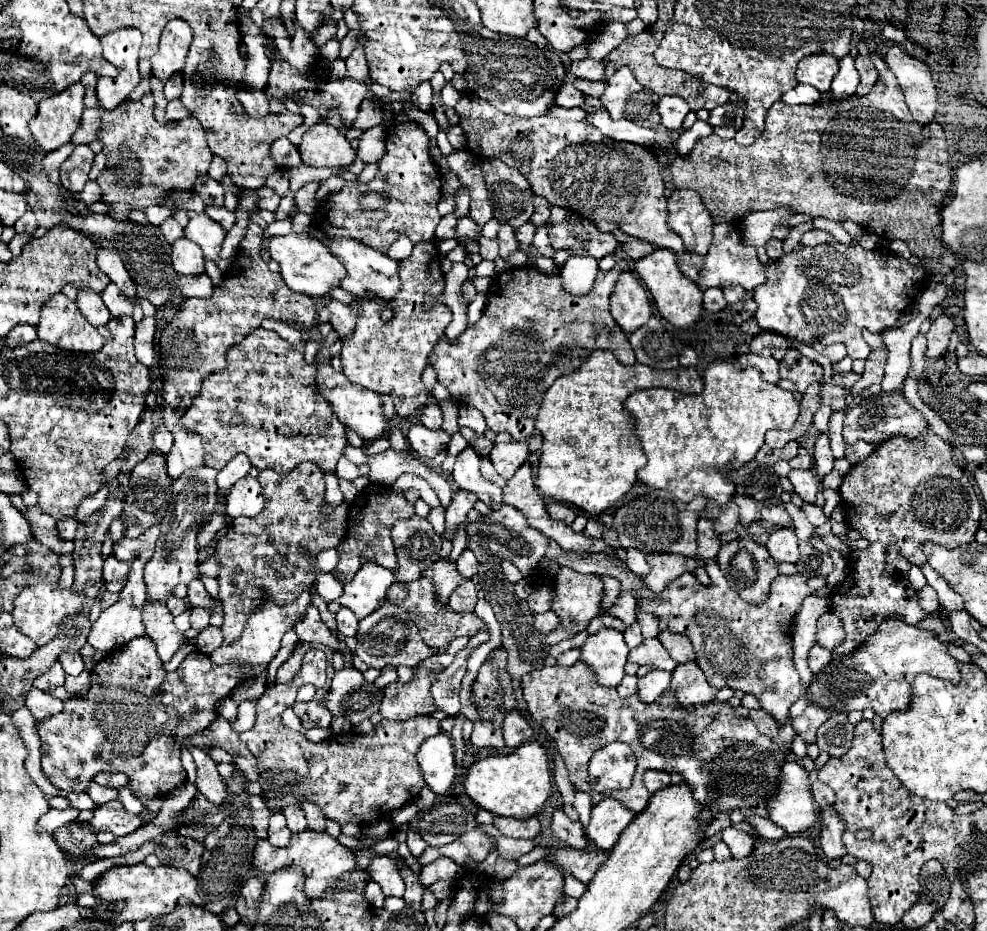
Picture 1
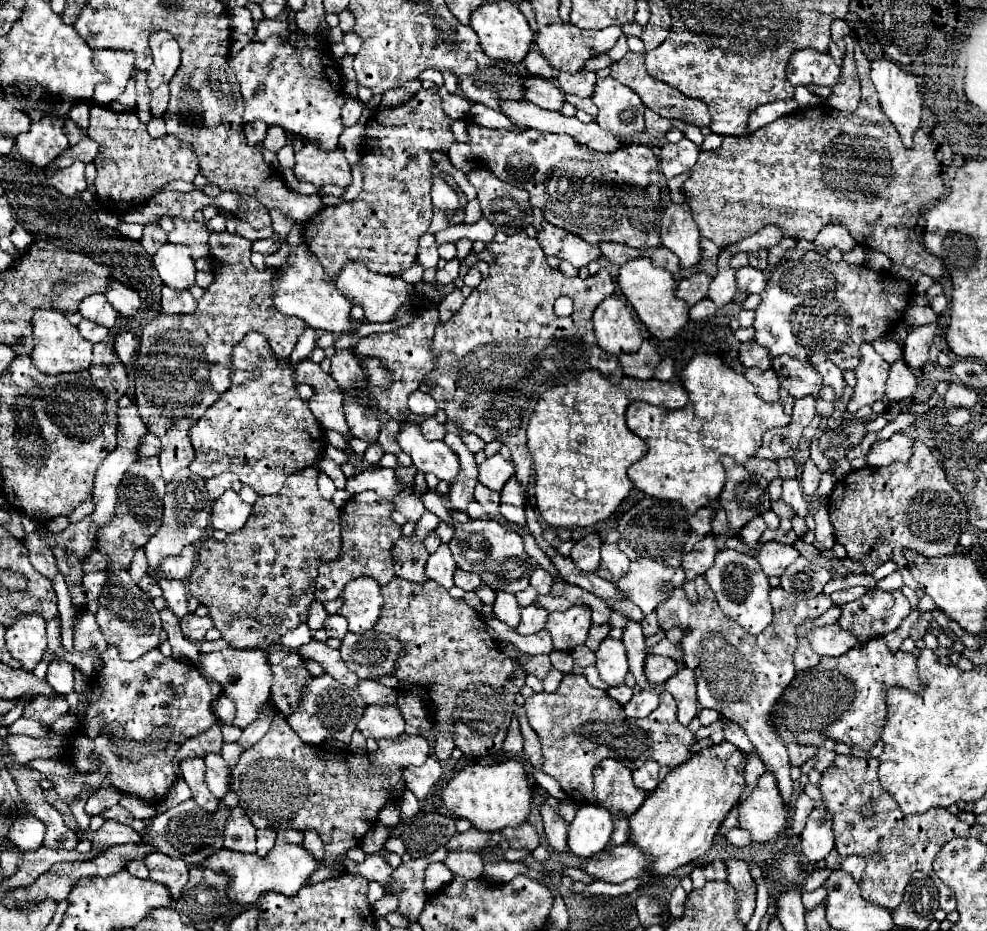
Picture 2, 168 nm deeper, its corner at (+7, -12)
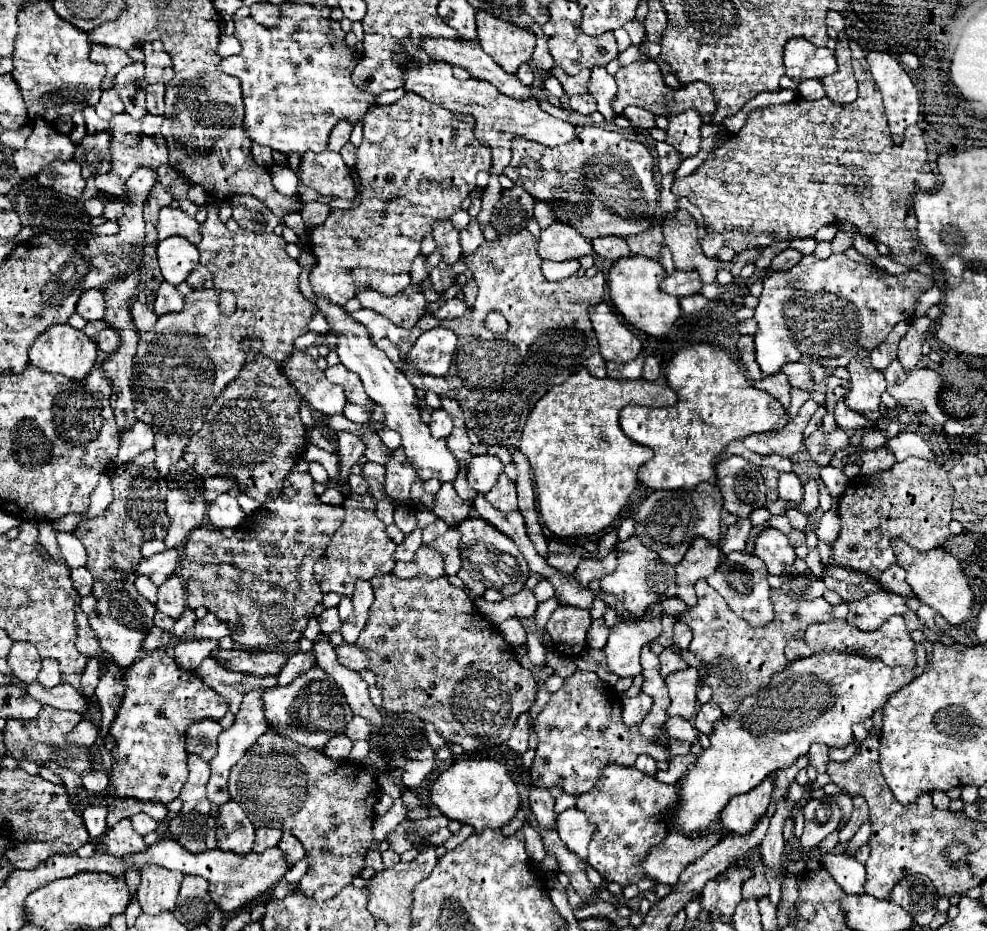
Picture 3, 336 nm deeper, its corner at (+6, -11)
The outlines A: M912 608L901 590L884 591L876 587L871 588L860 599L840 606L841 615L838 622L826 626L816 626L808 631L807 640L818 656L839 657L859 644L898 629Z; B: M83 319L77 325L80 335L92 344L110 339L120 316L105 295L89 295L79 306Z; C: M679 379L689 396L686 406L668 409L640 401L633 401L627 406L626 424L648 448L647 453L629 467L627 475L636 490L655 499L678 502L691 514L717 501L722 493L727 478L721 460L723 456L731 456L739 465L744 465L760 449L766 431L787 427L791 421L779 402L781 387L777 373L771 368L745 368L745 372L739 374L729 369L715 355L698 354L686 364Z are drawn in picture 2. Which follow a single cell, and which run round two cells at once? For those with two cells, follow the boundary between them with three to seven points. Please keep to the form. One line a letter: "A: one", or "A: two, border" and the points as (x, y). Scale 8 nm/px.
A: two, border (836, 622), (845, 628), (859, 643)
B: two, border (83, 318), (89, 318), (112, 331)
C: two, border (743, 373), (743, 376), (757, 388), (757, 393), (761, 398), (767, 401), (778, 402)

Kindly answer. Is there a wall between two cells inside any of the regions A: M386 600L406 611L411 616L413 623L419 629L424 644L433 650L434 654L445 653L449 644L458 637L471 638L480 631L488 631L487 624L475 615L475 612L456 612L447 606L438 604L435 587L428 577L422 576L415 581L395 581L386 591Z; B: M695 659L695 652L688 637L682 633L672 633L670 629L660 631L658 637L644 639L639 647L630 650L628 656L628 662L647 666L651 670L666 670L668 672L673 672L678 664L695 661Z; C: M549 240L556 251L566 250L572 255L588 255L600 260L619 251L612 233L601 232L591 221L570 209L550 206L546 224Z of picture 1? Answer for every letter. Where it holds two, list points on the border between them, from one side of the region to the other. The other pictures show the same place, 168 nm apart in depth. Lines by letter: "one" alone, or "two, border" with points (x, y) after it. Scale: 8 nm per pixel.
A: one
B: two, border (658, 637), (658, 640), (677, 664)
C: one

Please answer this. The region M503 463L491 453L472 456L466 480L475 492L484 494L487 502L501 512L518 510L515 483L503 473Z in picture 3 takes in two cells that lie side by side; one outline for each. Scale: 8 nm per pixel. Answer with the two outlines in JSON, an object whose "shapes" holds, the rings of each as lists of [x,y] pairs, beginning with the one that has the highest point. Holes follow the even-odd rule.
{"shapes":[[[[491,453],[472,456],[470,465],[466,468],[466,480],[475,492],[485,495],[493,488],[497,477],[503,473],[503,467],[499,457]]],[[[504,473],[497,477],[493,488],[484,495],[487,502],[501,512],[514,512],[518,510],[518,496],[515,490],[515,483],[507,478]]]]}

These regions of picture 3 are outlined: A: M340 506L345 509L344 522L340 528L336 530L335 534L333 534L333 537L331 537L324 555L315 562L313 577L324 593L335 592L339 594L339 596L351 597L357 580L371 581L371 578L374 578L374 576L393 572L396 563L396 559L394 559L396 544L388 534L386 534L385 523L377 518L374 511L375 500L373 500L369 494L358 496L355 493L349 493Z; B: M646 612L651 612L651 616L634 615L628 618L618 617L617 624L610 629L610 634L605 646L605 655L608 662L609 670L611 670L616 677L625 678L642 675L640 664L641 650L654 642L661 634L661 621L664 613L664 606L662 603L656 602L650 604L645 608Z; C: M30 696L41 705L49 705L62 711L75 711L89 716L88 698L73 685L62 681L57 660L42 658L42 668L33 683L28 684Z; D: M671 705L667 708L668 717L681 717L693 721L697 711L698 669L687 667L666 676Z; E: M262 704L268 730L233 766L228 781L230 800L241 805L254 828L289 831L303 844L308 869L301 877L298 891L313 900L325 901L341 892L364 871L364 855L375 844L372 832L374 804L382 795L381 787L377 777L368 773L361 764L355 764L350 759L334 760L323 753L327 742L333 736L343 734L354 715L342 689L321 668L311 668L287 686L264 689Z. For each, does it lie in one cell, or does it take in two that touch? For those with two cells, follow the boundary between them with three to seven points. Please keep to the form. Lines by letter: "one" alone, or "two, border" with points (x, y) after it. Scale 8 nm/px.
A: one
B: one
C: two, border (34, 682), (37, 681), (45, 687), (52, 687), (62, 682)
D: one
E: two, border (268, 727), (296, 743), (321, 751)

